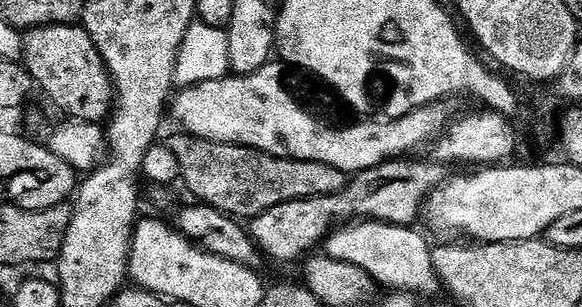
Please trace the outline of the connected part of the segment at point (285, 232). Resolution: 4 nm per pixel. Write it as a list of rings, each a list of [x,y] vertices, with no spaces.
[[[400,157],[380,167],[360,171],[348,182],[344,191],[336,195],[273,205],[273,209],[250,220],[249,234],[270,262],[272,259],[275,263],[291,263],[314,252],[318,248],[315,246],[318,243],[320,246],[336,225],[348,221],[392,223],[398,227],[414,224],[414,219],[418,215],[420,218],[424,210],[428,195],[444,182],[445,174],[438,162],[414,163],[413,160],[411,157]]]

